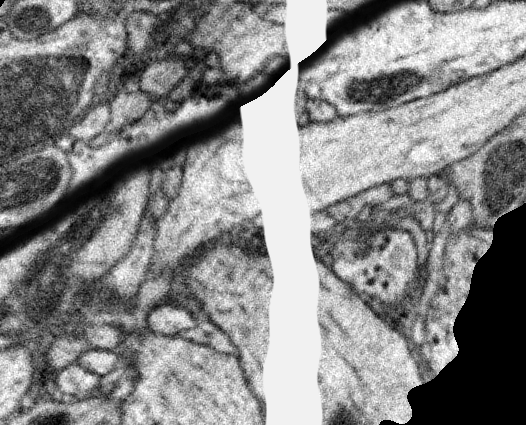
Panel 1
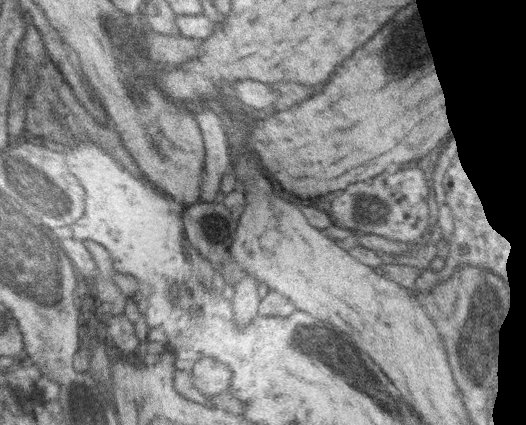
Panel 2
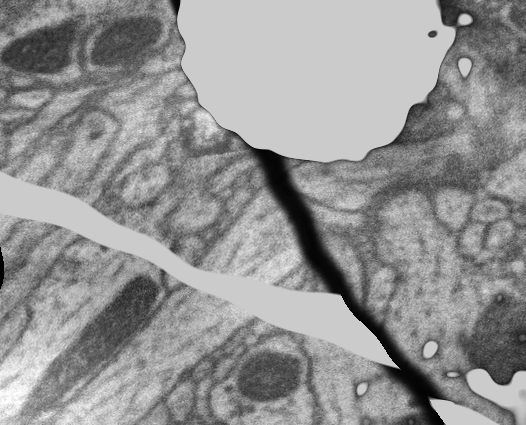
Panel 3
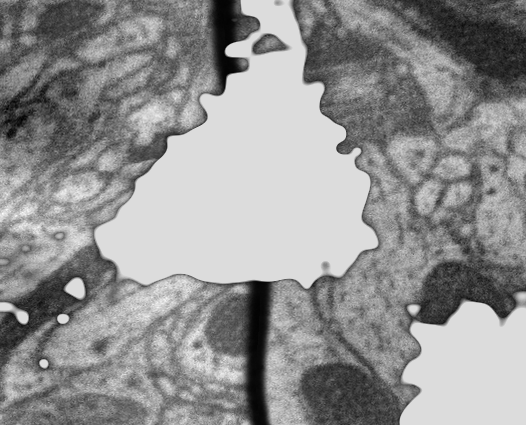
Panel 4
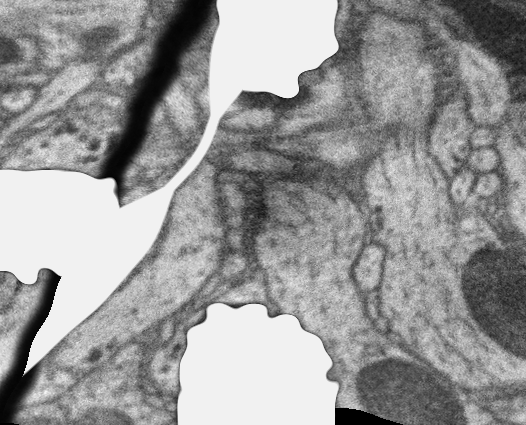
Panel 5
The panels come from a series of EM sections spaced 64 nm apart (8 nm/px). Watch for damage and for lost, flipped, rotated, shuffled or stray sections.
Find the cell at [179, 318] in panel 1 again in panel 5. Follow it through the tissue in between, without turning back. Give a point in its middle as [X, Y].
[370, 270]

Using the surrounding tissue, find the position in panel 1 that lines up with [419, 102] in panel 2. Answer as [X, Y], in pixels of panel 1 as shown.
[377, 376]

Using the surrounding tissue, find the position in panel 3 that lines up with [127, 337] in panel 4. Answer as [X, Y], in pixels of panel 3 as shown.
[153, 390]

